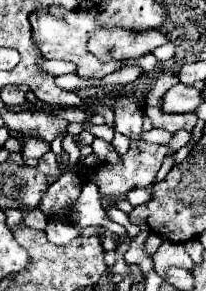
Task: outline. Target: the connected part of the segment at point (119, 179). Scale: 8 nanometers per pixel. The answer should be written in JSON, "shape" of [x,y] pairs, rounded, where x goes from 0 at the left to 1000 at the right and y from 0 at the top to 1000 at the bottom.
{"shape":[[[859,450],[840,457],[840,478],[811,498],[743,498],[743,491],[704,491],[704,485],[636,485],[626,519],[587,540],[578,560],[481,560],[461,574],[442,574],[422,588],[432,622],[451,622],[481,643],[490,684],[607,684],[607,670],[636,649],[665,643],[723,643],[762,601],[762,588],[791,567],[791,546],[850,519],[869,519],[888,498],[908,498],[917,485],[917,457],[908,450]]]}

